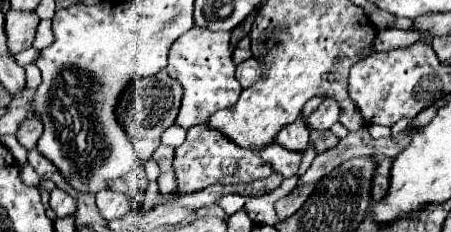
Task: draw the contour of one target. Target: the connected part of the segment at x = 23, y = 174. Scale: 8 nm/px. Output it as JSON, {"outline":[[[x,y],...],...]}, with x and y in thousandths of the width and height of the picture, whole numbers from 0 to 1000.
{"outline":[[[58,707],[51,720],[47,720],[44,763],[55,793],[75,797],[80,806],[84,806],[84,797],[89,797],[93,780],[86,754],[64,707]]]}

